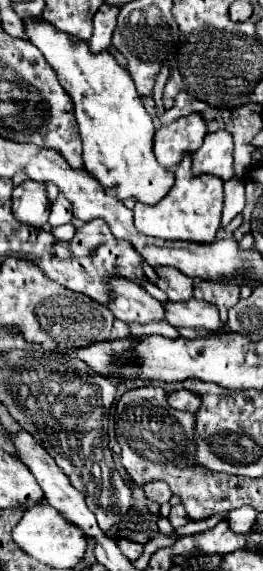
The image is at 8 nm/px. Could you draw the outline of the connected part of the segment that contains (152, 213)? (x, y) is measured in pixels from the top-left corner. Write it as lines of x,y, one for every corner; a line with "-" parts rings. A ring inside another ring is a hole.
190,156
174,168
176,182
170,192
154,206
146,206
136,202
134,206
134,224
138,232
164,238
164,240
188,240
188,242
212,242
222,218
222,202
224,202
224,182
218,176
200,174
196,176
190,168

